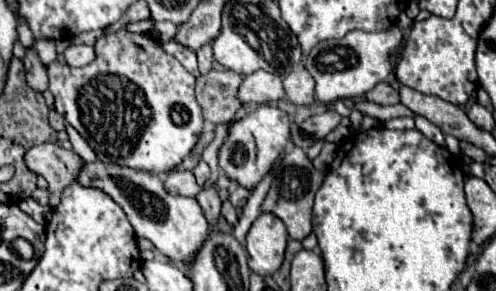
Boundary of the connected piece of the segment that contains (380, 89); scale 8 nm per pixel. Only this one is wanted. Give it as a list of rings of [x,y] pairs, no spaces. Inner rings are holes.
[[[389,82],[377,84],[373,90],[369,90],[365,94],[365,98],[375,102],[375,104],[381,104],[381,106],[389,106],[389,104],[397,104],[399,102],[399,94],[397,94],[395,88],[389,86]]]

